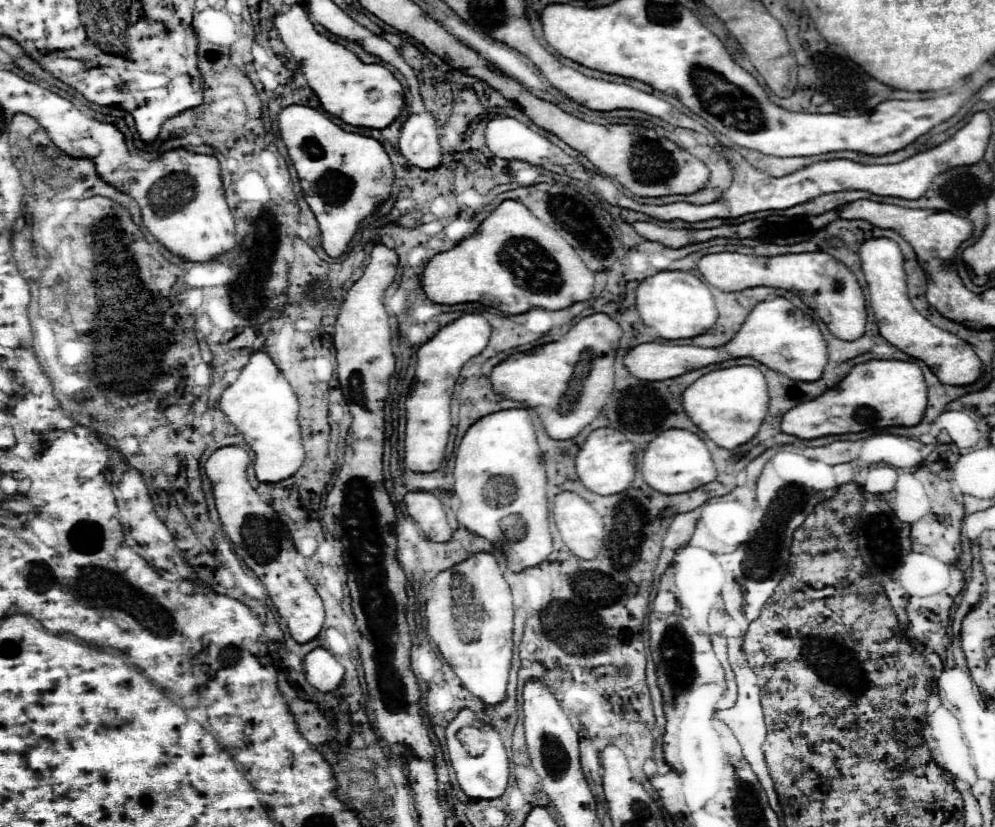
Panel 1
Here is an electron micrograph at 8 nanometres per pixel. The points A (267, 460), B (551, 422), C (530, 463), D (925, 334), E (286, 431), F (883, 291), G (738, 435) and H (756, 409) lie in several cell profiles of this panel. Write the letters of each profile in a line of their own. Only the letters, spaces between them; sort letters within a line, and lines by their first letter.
A E
B
C
D F
G H

